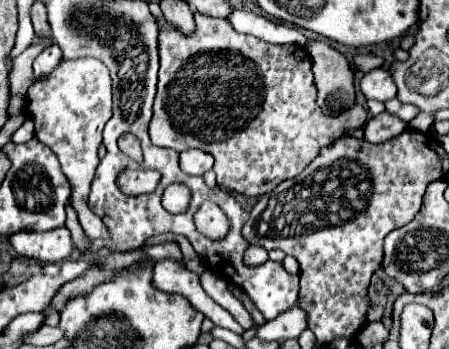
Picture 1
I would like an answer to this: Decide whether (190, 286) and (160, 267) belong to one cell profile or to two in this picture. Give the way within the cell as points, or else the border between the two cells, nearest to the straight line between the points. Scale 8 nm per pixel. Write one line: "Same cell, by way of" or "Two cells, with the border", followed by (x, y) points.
Same cell, by way of (176, 277)

